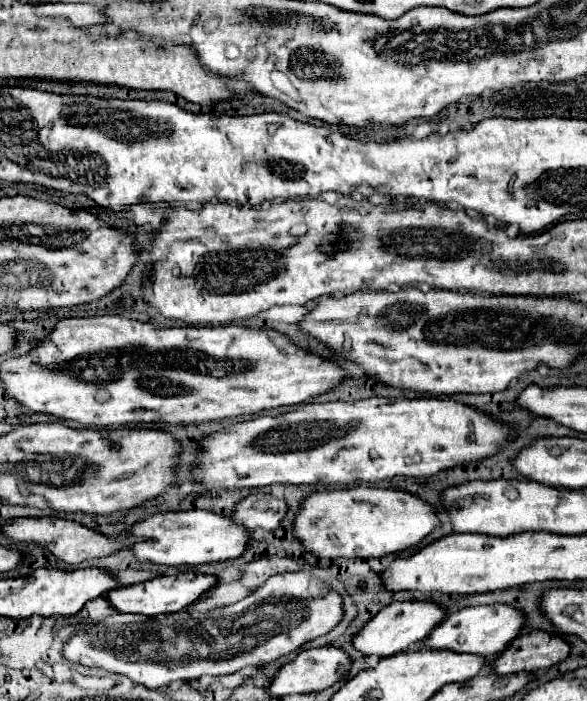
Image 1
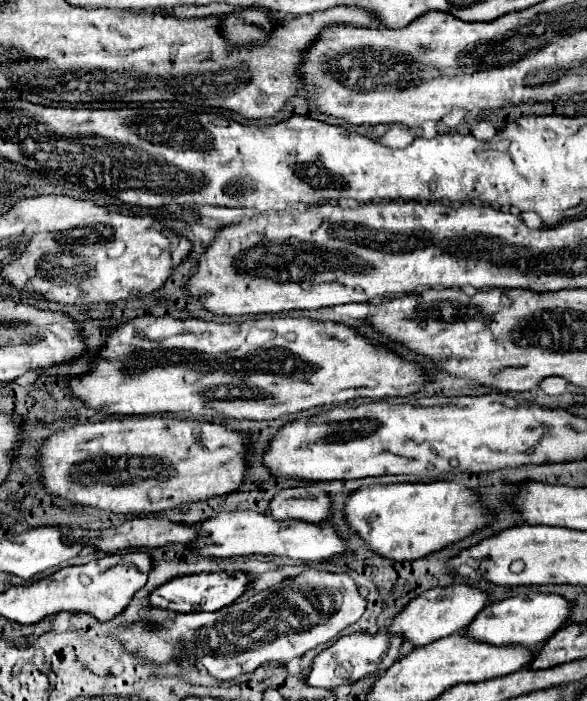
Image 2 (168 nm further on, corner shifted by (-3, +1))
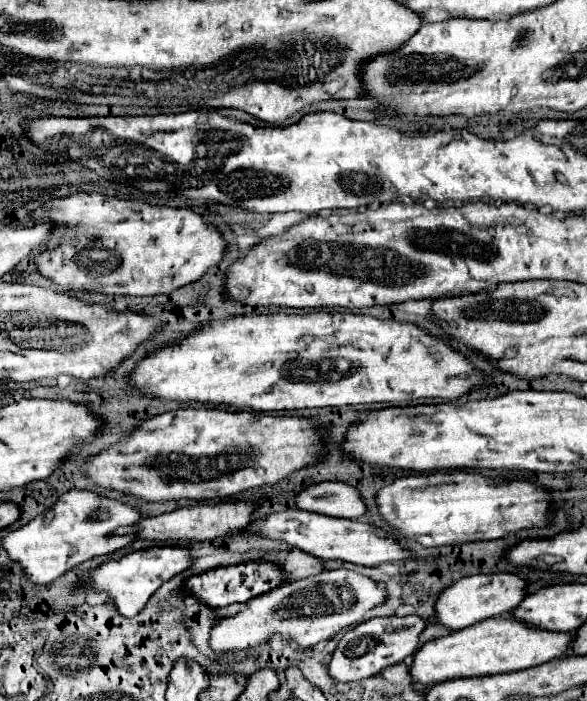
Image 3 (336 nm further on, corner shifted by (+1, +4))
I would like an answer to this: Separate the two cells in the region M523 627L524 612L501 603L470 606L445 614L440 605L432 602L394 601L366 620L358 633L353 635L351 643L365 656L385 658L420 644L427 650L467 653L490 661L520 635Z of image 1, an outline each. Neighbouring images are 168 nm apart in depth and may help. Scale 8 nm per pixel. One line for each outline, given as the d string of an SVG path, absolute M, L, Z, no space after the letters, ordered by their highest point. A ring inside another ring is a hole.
M416 600L394 601L379 610L373 618L366 620L358 633L353 635L351 643L359 653L365 656L377 655L381 658L389 657L421 644L423 639L429 636L434 626L439 625L445 616L444 609L432 602L427 603Z
M497 603L493 605L480 605L460 608L453 613L446 614L439 625L434 626L429 636L420 644L427 650L454 651L481 656L485 660L496 657L501 650L505 650L515 637L520 635L524 627L524 612L515 607Z

